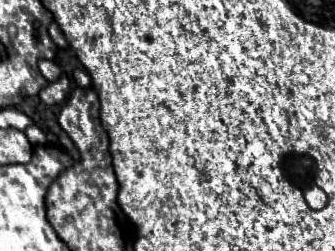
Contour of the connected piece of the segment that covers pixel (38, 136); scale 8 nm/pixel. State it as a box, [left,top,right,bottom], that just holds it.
[24,126,46,146]

